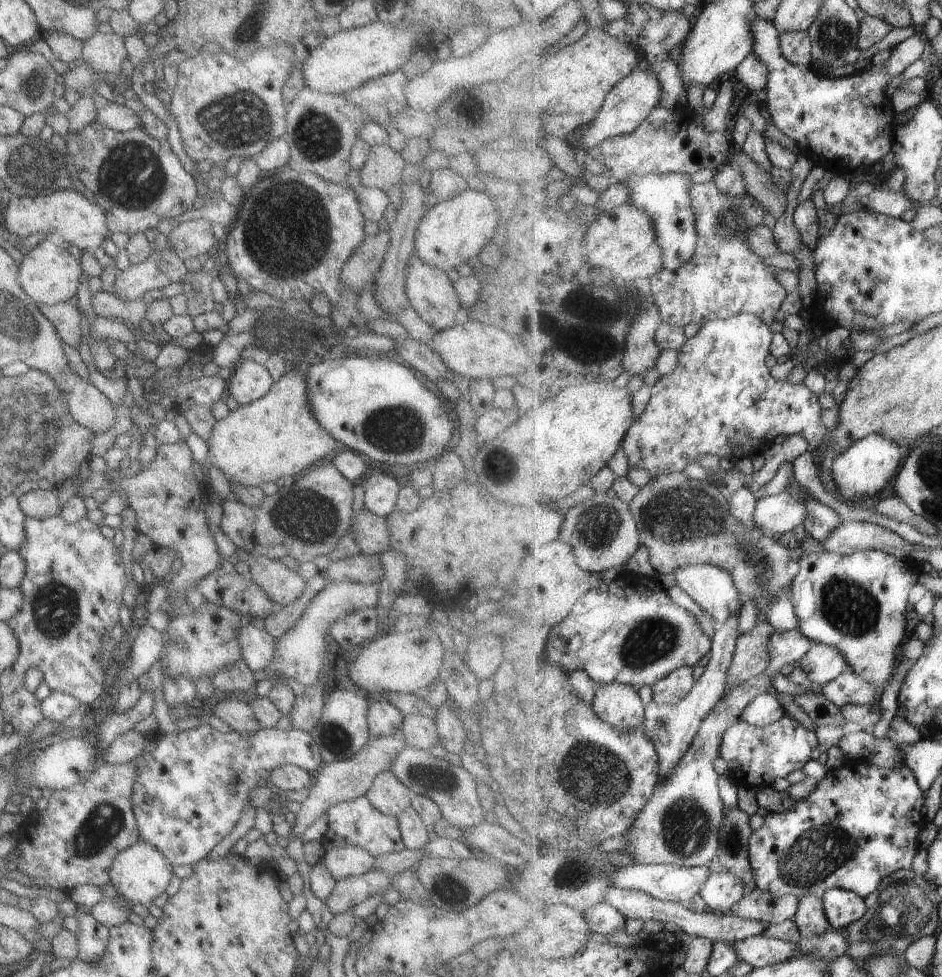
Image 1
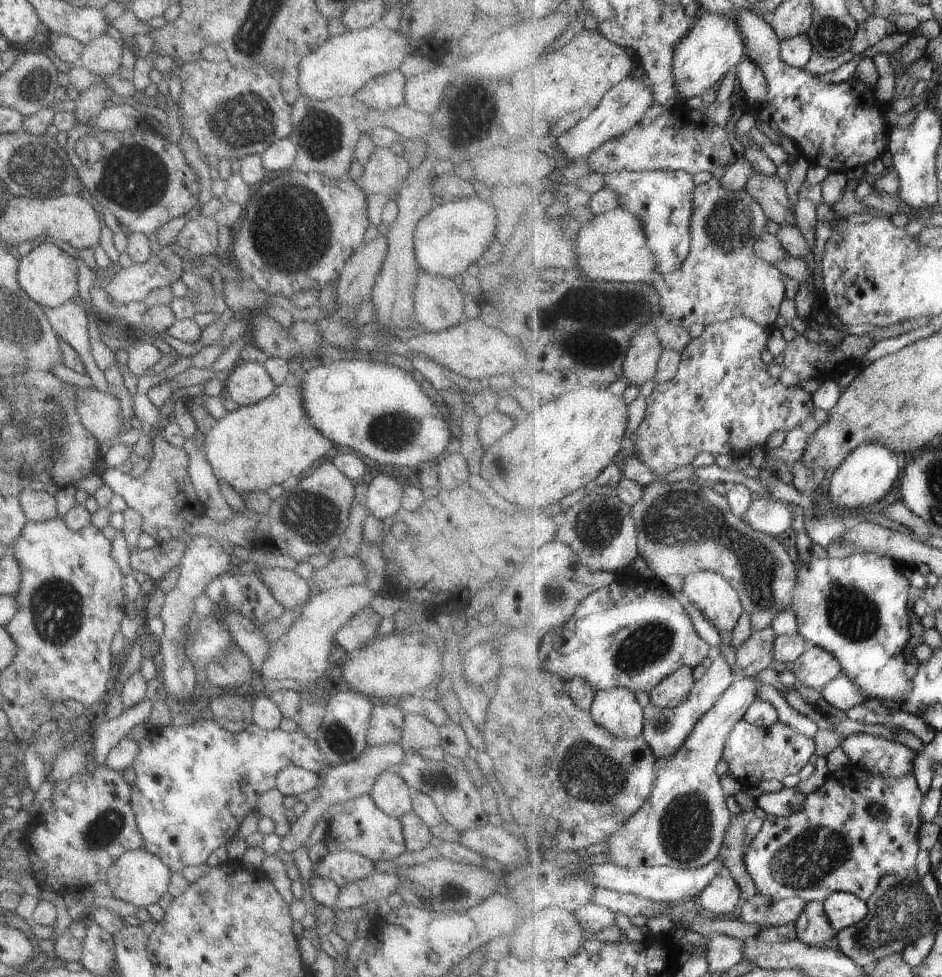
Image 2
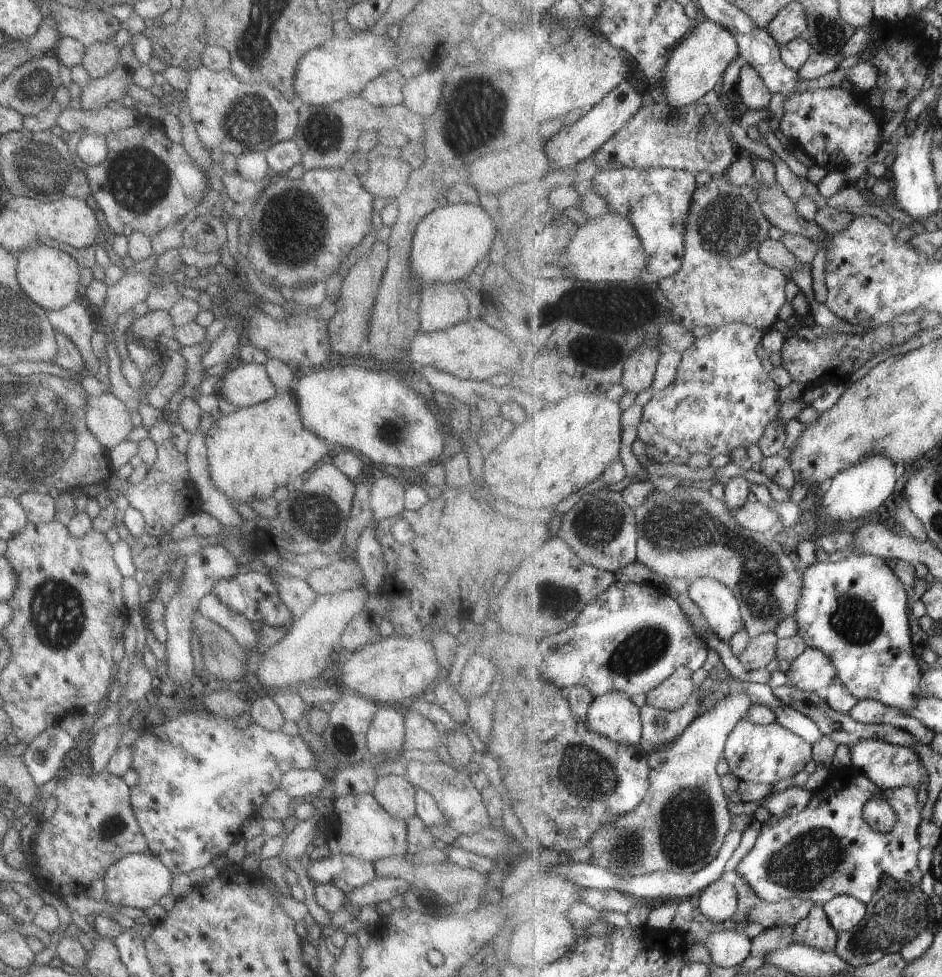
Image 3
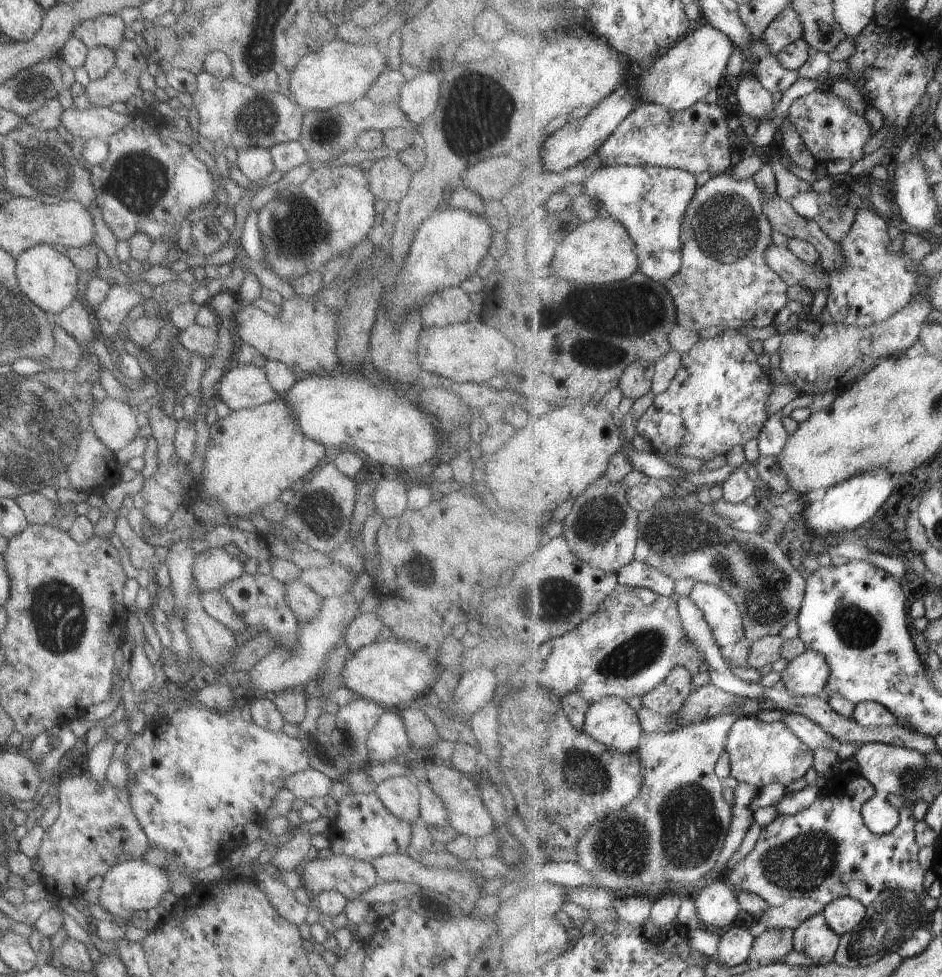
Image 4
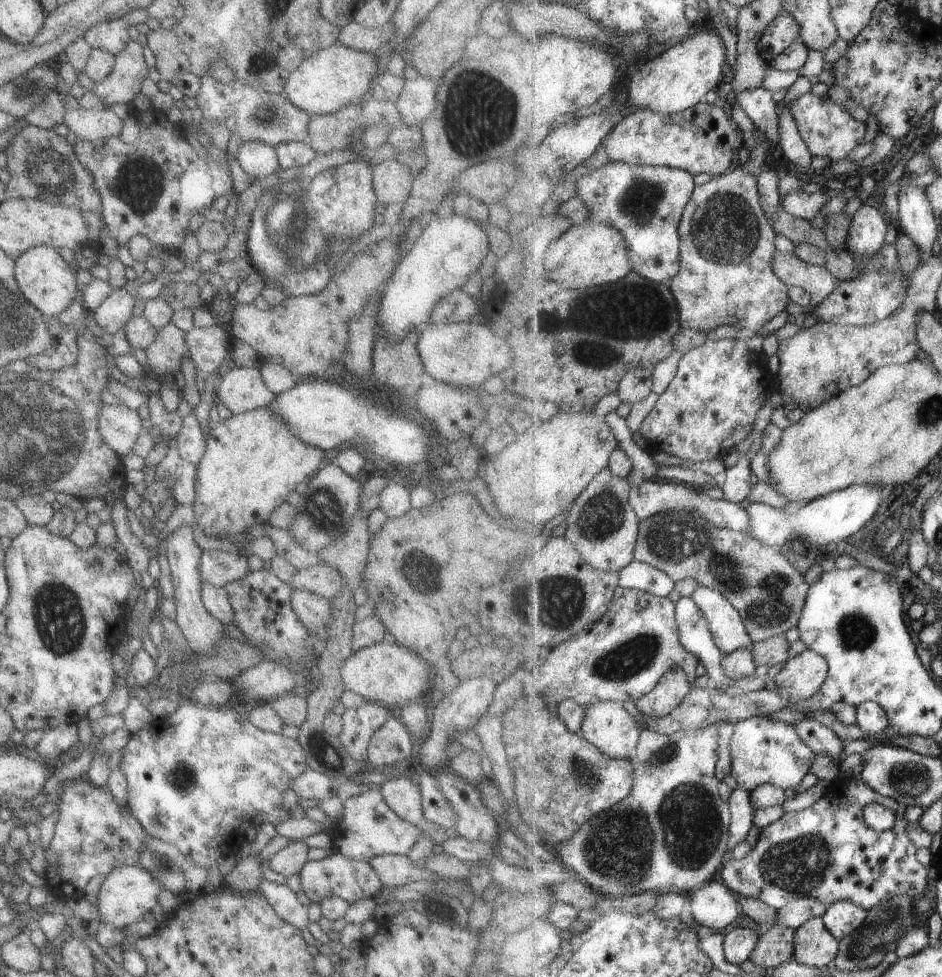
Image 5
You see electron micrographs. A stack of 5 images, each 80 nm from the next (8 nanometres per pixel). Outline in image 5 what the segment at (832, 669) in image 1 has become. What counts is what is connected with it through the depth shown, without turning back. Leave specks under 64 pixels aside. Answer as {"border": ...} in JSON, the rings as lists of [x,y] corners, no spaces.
{"border":[[[813,649],[790,658],[777,675],[776,691],[793,703],[809,700],[829,676],[828,660]]]}

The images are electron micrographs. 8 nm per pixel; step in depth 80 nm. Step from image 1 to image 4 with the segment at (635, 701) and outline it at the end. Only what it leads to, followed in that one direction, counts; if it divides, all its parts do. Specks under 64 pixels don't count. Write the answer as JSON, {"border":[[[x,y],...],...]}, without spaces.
{"border":[[[618,696],[605,697],[591,704],[583,731],[620,753],[637,752],[644,733],[637,711]]]}

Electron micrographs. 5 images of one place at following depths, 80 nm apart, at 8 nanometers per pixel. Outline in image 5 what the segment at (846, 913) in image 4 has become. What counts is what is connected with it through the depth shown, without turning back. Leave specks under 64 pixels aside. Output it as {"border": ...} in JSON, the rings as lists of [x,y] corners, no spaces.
{"border":[[[837,901],[822,917],[829,932],[842,941],[866,922],[867,909],[851,901]]]}

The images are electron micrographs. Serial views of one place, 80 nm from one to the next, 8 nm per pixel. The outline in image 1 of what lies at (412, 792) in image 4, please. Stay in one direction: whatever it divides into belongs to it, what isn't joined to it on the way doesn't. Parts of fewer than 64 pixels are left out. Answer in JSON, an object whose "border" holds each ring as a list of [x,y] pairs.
{"border":[[[389,770],[376,774],[363,794],[375,810],[394,817],[410,806],[410,795],[408,788]]]}

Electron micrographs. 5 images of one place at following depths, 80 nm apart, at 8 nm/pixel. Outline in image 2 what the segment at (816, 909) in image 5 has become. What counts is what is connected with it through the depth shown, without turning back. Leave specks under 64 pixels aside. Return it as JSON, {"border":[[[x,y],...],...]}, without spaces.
{"border":[[[757,893],[750,901],[740,904],[737,915],[746,922],[765,927],[780,927],[795,923],[805,910],[808,901],[791,897],[775,901]]]}

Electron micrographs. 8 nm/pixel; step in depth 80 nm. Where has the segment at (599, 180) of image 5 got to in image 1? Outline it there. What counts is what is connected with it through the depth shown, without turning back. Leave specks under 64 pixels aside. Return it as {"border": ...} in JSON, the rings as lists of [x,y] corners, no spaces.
{"border":[[[683,173],[631,175],[619,183],[631,189],[631,204],[652,216],[656,241],[663,249],[664,268],[676,271],[686,265],[694,257],[699,238],[697,215],[694,213],[691,196],[694,183],[689,175]]]}

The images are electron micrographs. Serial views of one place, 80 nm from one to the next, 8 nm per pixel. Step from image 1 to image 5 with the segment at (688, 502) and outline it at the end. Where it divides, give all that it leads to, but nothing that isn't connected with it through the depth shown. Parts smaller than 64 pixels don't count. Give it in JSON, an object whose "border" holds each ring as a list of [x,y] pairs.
{"border":[[[687,511],[642,520],[634,557],[666,572],[674,581],[693,578],[703,587],[722,592],[742,614],[755,643],[797,627],[810,592],[805,578],[777,550],[749,533],[720,529]]]}

